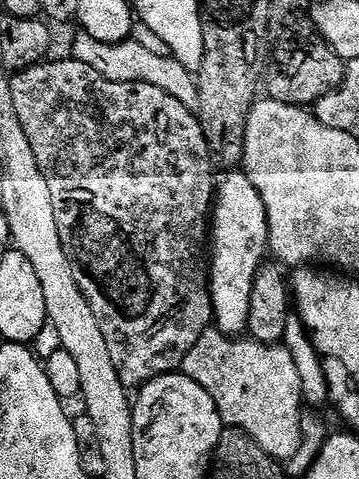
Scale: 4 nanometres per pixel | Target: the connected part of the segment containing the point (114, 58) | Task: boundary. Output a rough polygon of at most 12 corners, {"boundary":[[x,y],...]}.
{"boundary":[[78,34],[72,58],[111,81],[146,83],[188,111],[200,105],[194,72],[138,43]]}

